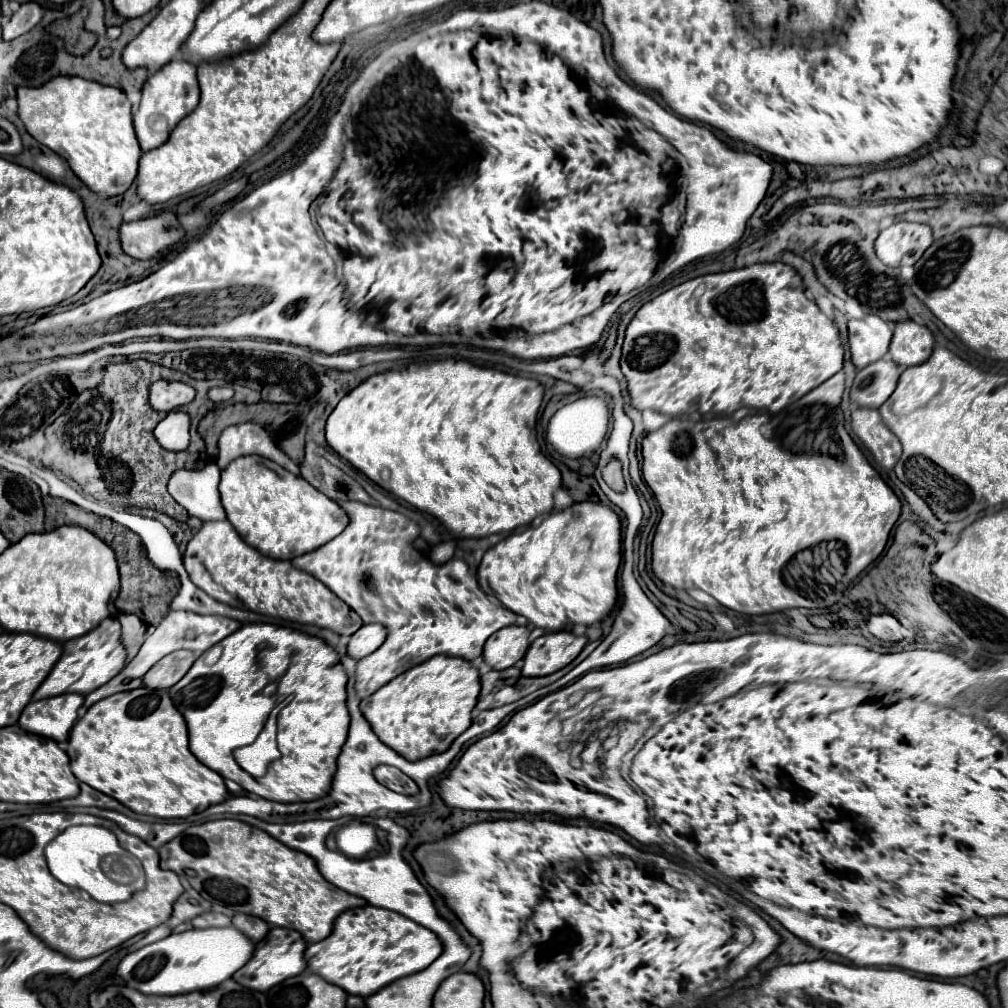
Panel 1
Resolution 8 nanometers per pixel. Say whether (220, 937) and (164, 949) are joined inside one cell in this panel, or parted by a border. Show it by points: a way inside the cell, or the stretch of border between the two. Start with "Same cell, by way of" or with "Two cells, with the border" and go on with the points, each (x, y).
Same cell, by way of (192, 952)

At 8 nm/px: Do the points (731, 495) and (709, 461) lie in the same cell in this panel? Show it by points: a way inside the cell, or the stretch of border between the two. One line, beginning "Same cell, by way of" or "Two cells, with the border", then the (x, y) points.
Same cell, by way of (713, 482)

